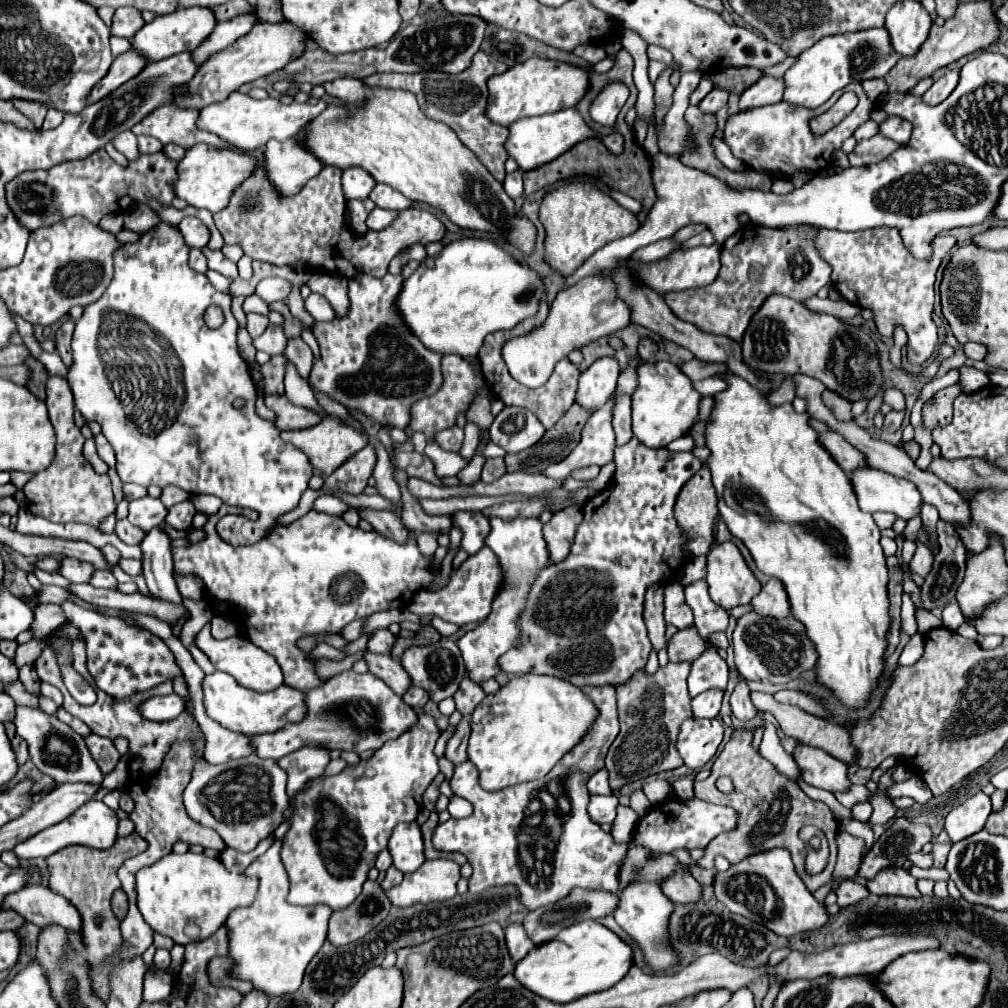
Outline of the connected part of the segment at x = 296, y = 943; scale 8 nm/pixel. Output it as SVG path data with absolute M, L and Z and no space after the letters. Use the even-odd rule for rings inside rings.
M275 840L273 846L253 860L245 876L255 876L259 880L257 896L251 906L237 908L227 918L231 950L229 956L237 962L233 976L241 980L251 980L257 990L269 996L285 994L297 990L303 980L303 972L317 950L323 946L327 936L327 920L331 916L329 906L291 906L285 902L289 892L289 876L281 862L283 840Z

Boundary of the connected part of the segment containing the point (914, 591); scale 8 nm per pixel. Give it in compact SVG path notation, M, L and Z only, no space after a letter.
M905 573L903 574L903 591L910 594L916 610L922 609L920 588Z

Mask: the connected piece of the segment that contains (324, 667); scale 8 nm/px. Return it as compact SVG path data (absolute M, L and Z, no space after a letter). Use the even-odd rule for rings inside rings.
M359 652L357 656L351 656L349 660L341 660L341 662L335 662L335 660L327 660L327 658L319 658L319 660L315 662L315 670L317 670L317 676L319 676L323 682L327 682L327 680L329 680L329 678L333 678L335 674L349 670L349 668L351 668L351 664L353 664L355 660L359 660L359 658L361 658L361 654L363 654L363 652Z

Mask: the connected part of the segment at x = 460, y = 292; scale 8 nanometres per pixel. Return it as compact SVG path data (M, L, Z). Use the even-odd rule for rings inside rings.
M457 238L443 246L437 256L425 258L421 266L405 280L405 286L397 298L397 310L405 318L405 324L429 346L441 354L477 356L483 338L497 330L511 330L529 316L535 316L539 302L545 298L547 288L539 272L527 264L517 262L499 244L489 238Z

